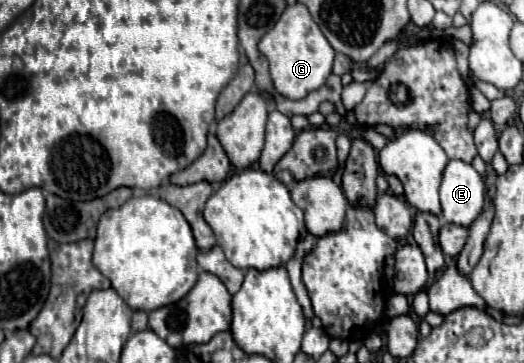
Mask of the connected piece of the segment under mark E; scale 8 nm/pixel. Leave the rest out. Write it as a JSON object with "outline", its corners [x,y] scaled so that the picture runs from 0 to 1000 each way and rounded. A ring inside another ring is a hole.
{"outline":[[[861,438],[842,499],[842,581],[853,614],[895,625],[922,581],[926,504],[899,449]]]}

